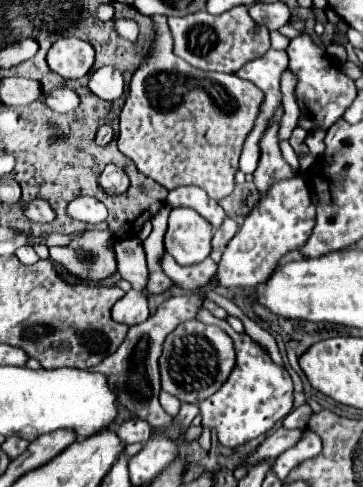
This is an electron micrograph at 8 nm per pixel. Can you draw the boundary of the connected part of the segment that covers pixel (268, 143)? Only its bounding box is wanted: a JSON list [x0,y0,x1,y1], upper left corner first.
[253,108,293,196]

